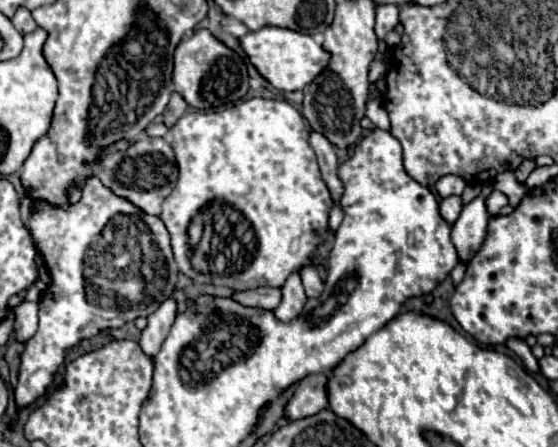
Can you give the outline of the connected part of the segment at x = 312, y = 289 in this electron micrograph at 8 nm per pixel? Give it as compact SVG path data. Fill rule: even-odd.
M303 264L299 268L299 276L301 276L301 282L303 282L305 294L309 298L317 298L323 292L323 282L321 282L321 278L317 274L317 268L313 264Z

